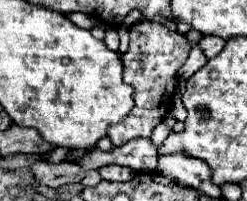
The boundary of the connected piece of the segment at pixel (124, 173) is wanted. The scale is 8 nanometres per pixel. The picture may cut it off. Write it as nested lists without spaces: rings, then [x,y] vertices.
[[[107,165],[99,169],[99,175],[103,181],[127,181],[133,177],[133,171],[129,167],[119,167],[119,165]]]

